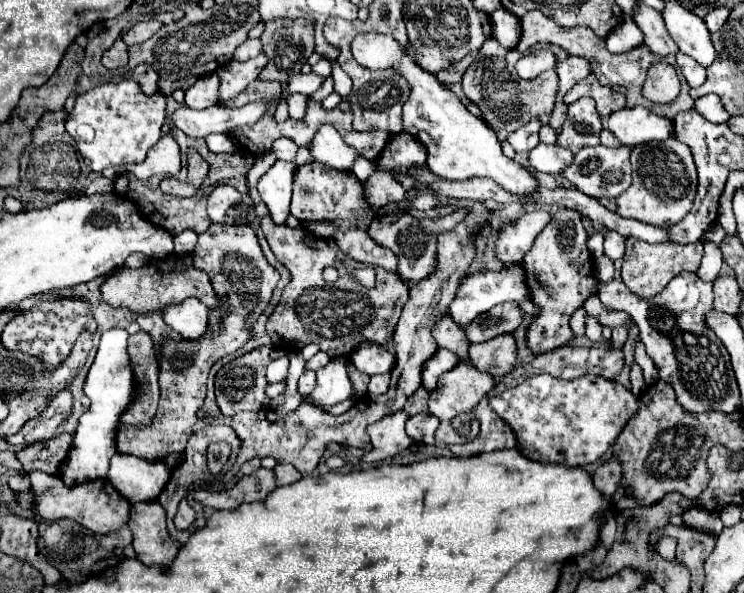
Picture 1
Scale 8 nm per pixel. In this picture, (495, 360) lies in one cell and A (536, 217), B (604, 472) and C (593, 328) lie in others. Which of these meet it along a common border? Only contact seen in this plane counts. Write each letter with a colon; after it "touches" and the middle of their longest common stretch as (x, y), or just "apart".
A: apart
B: apart
C: apart

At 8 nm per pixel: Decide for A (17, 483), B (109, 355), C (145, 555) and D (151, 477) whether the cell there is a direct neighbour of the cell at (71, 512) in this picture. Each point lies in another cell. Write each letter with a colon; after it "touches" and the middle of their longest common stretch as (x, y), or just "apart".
A: touches (28, 480)
B: touches (77, 483)
C: touches (129, 514)
D: touches (119, 491)

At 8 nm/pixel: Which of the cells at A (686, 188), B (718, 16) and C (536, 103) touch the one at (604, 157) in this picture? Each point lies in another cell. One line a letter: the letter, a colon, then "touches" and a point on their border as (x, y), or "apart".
A: touches (631, 174)
B: apart
C: apart

